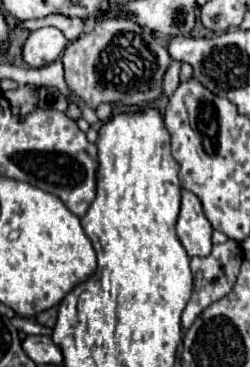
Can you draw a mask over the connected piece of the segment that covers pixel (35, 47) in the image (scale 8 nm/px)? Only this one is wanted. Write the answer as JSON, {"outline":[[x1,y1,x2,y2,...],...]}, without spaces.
{"outline":[[44,27,32,31,22,47,22,59,30,67,46,67,60,57,66,47,66,37,56,27]]}

